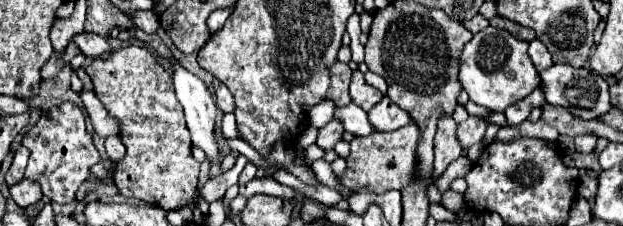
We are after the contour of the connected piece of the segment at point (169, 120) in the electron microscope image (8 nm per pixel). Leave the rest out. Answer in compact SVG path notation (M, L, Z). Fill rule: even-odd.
M125 46L115 50L109 58L95 58L85 72L93 82L95 96L107 108L107 112L121 122L121 140L127 148L123 160L117 162L113 182L121 196L137 198L147 204L157 204L165 210L177 210L193 202L197 194L197 176L199 176L199 162L191 154L191 136L181 112L181 104L173 92L173 78L171 74L153 58L147 48L141 46Z

